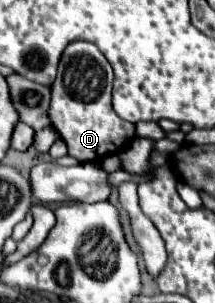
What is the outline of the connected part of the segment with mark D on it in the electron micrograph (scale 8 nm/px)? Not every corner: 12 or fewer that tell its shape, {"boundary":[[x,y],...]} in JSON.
{"boundary":[[89,41],[63,51],[51,125],[81,163],[135,137],[111,107],[113,69]]}

